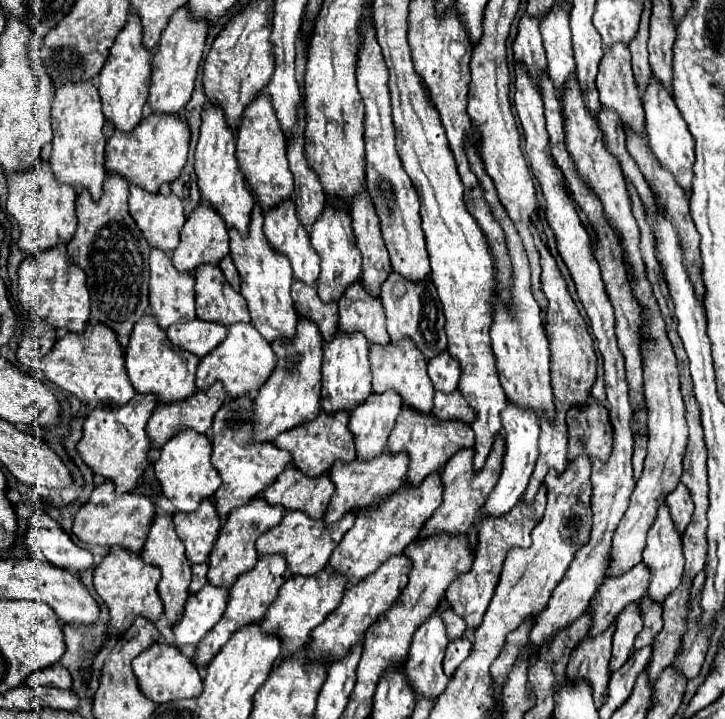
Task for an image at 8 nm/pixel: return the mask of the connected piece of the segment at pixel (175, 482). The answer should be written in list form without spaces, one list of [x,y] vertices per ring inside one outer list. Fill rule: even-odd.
[[[185,429],[183,433],[175,435],[163,449],[159,461],[153,465],[155,477],[161,485],[161,493],[175,505],[181,513],[195,511],[203,499],[213,497],[213,493],[219,489],[221,479],[217,471],[211,465],[211,443],[205,435]]]

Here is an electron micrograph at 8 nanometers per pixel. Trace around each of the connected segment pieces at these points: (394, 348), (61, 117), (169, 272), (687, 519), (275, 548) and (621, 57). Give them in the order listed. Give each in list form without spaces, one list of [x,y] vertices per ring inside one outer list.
[[[405,339],[397,345],[389,343],[387,347],[379,347],[379,345],[371,345],[371,353],[369,353],[369,361],[371,361],[371,393],[385,393],[385,391],[395,391],[401,397],[403,407],[421,411],[421,413],[431,413],[433,409],[433,385],[431,379],[427,377],[427,361],[421,355],[421,351],[417,351],[415,343]]]
[[[65,83],[59,89],[55,89],[55,101],[53,101],[53,147],[51,147],[51,169],[59,183],[71,185],[75,191],[87,189],[97,201],[103,191],[105,181],[105,135],[103,125],[105,117],[101,111],[101,99],[99,91],[93,83]]]
[[[151,249],[149,267],[151,267],[149,307],[151,307],[151,315],[155,317],[157,325],[165,331],[173,323],[187,323],[189,319],[195,319],[195,291],[193,291],[195,279],[193,279],[193,275],[179,273],[173,267],[171,257],[159,249]]]
[[[679,483],[677,489],[667,495],[665,501],[669,505],[669,513],[671,513],[671,519],[679,531],[679,535],[683,535],[685,527],[691,523],[691,515],[693,515],[693,501],[691,501],[689,489],[685,489]]]
[[[289,511],[277,527],[269,529],[267,533],[263,533],[257,539],[255,547],[257,547],[259,555],[271,555],[271,553],[283,555],[289,575],[311,577],[327,567],[333,549],[339,545],[339,541],[349,531],[349,527],[353,527],[353,523],[355,523],[355,515],[345,515],[339,523],[325,527],[323,519],[311,519],[309,515],[305,515],[301,511]]]
[[[617,43],[617,47],[605,47],[605,55],[599,63],[599,75],[597,75],[597,89],[599,89],[599,99],[603,107],[615,109],[621,117],[621,121],[641,133],[645,129],[645,115],[643,115],[643,103],[641,103],[641,93],[639,87],[635,83],[633,77],[633,69],[631,69],[631,53],[627,47],[621,47],[621,43]]]

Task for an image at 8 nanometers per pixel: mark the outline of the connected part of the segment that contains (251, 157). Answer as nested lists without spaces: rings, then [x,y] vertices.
[[[261,93],[243,113],[243,123],[237,133],[237,165],[245,171],[245,183],[249,183],[249,189],[261,203],[263,213],[269,211],[273,203],[293,197],[293,175],[287,163],[285,137],[271,107],[271,99],[265,93]]]

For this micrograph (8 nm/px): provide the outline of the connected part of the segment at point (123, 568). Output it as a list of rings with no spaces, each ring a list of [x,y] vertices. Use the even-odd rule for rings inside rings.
[[[123,547],[113,549],[93,571],[93,587],[97,595],[103,599],[103,603],[109,609],[109,623],[107,623],[107,639],[121,637],[129,625],[135,623],[137,617],[145,615],[151,623],[157,623],[163,615],[163,601],[157,593],[157,583],[161,579],[161,571],[153,565],[143,563],[139,555],[133,555],[125,551]]]

